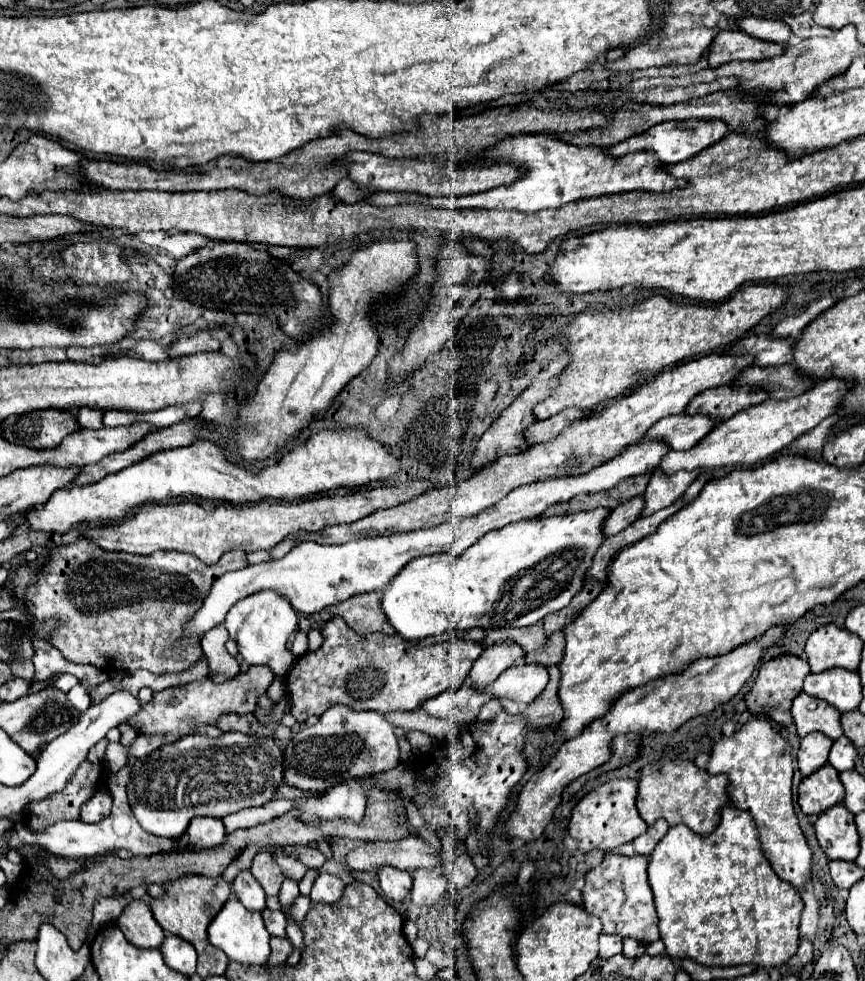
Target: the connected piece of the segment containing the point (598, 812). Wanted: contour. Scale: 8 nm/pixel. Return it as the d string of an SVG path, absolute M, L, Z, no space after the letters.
M613 779L585 795L573 809L573 817L569 821L569 835L577 839L577 849L589 853L593 849L613 851L635 837L647 831L647 823L641 819L637 807L637 779Z

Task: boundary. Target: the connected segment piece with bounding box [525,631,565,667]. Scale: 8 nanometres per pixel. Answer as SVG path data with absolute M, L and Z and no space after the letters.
M557 631L547 639L547 643L541 649L527 653L525 661L551 667L551 665L557 665L563 659L563 651L565 651L565 635L563 635L563 631Z

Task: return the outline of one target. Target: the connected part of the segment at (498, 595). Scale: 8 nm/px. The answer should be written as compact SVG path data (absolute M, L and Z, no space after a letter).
M597 507L589 511L577 511L571 515L555 515L555 517L541 517L541 519L525 519L513 525L505 525L505 529L497 529L493 533L485 533L477 545L471 545L463 555L449 557L441 555L427 555L419 557L421 563L427 561L427 571L417 569L417 559L407 563L403 571L385 587L381 607L395 627L395 631L403 639L425 639L429 635L441 635L447 629L513 629L535 625L545 615L559 611L569 605L573 595L583 589L585 575L593 563L597 549L603 543L603 523L609 517L611 509Z

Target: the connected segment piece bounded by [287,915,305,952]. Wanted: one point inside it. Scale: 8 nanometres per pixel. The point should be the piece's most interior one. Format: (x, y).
(293, 932)

